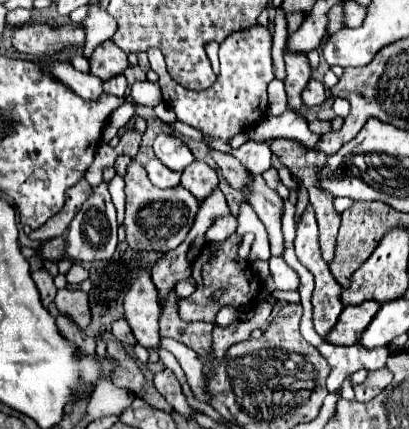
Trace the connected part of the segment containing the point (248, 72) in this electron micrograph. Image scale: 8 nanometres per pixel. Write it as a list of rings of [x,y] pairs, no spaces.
[[[254,25],[244,31],[232,33],[222,45],[220,45],[220,75],[216,83],[204,91],[190,91],[172,81],[172,77],[166,71],[164,55],[158,49],[148,49],[148,59],[152,65],[152,71],[160,75],[160,87],[164,101],[170,103],[174,113],[178,115],[178,121],[200,129],[204,135],[228,141],[236,133],[248,131],[258,119],[262,119],[268,111],[268,95],[266,87],[274,79],[272,71],[272,35],[268,27]]]

